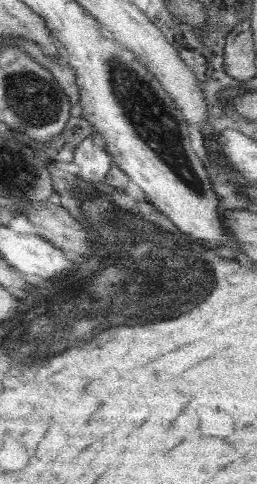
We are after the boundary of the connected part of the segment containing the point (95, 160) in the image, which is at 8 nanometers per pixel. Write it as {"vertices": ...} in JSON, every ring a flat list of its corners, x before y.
{"vertices":[[91,135,81,140,74,149,72,164,77,165,79,172,75,177,82,184,93,186,103,181,112,159,104,148,93,143]]}

